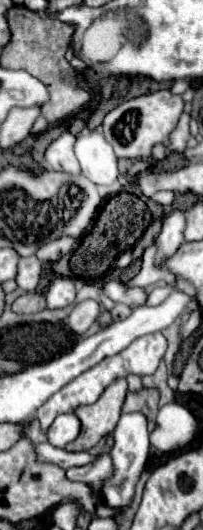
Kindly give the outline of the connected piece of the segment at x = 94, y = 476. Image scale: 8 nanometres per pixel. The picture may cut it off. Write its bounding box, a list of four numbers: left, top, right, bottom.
[66,454,112,488]

